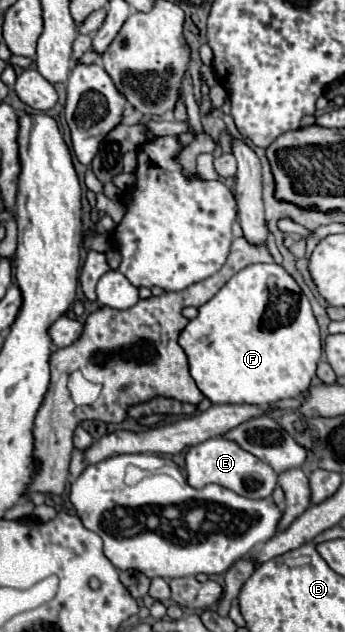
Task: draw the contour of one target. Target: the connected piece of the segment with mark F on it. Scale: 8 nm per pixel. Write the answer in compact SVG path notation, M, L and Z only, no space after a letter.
M276 262L250 264L234 274L210 302L198 308L198 318L190 320L178 342L188 356L192 378L212 404L268 406L282 398L296 398L310 386L322 354L320 328L310 300L284 266Z

